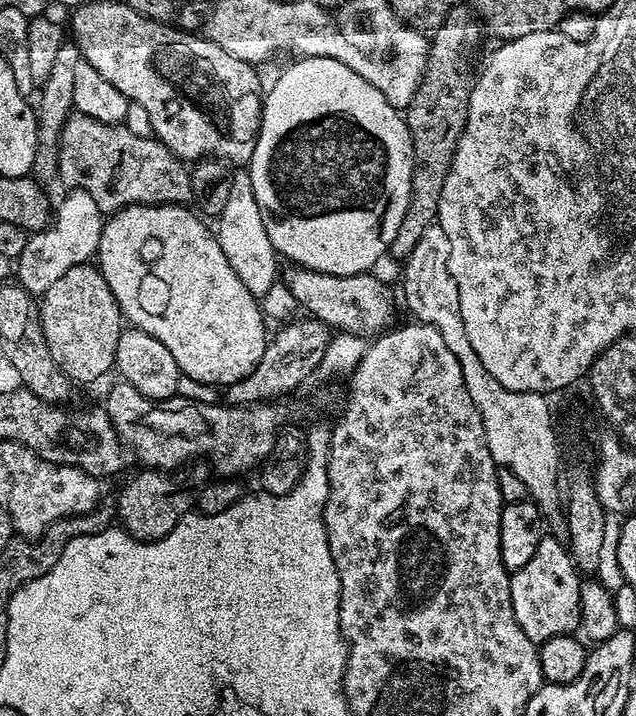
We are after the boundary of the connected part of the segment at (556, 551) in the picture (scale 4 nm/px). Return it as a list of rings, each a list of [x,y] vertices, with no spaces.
[[[552,534],[545,535],[544,540],[538,542],[538,550],[534,550],[534,558],[510,576],[510,602],[522,634],[539,646],[555,636],[575,633],[580,628],[581,587],[582,576],[571,551],[563,543],[560,545]]]

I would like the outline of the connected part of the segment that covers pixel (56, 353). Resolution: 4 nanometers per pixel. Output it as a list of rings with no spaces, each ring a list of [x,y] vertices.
[[[87,263],[66,270],[66,274],[39,297],[38,304],[38,319],[46,334],[46,346],[50,346],[50,355],[69,380],[77,385],[92,384],[113,371],[122,313],[99,267]]]

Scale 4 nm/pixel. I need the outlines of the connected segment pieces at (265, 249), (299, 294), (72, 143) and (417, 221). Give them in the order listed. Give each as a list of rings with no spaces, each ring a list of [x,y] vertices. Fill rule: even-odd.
[[[237,167],[232,171],[229,199],[225,209],[216,220],[216,237],[227,261],[234,267],[234,272],[242,279],[243,285],[250,290],[252,296],[261,298],[278,280],[278,253],[270,242],[262,221],[261,208],[254,196],[253,179],[245,167]]]
[[[299,266],[289,269],[286,283],[297,299],[299,307],[304,312],[308,311],[305,313],[309,317],[327,324],[329,329],[372,338],[383,333],[393,323],[392,296],[388,293],[387,286],[378,277],[372,276],[376,274],[359,272],[353,276],[335,276]]]
[[[73,111],[62,128],[57,156],[59,183],[90,194],[104,214],[119,212],[132,204],[184,206],[192,200],[192,177],[185,161],[179,160],[160,140],[138,138],[123,124],[98,122]]]
[[[456,2],[442,26],[431,33],[424,81],[406,109],[408,133],[412,139],[412,193],[402,226],[398,226],[398,234],[394,234],[390,249],[390,256],[397,262],[407,260],[423,232],[437,223],[442,186],[446,186],[446,174],[454,162],[454,150],[458,150],[458,138],[462,138],[466,126],[468,99],[474,83],[474,68],[472,72],[468,65],[468,51],[479,46],[480,32],[482,24],[476,13],[467,3]]]

